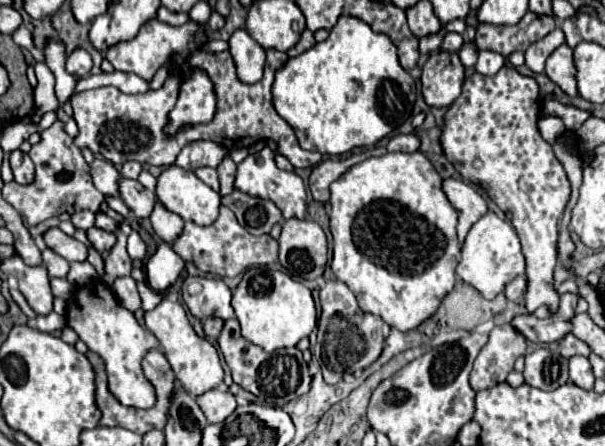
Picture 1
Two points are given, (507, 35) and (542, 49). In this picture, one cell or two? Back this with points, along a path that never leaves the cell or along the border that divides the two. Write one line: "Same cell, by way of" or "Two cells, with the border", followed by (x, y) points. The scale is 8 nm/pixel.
Two cells, with the border (525, 53), (532, 44), (548, 36), (559, 25)

